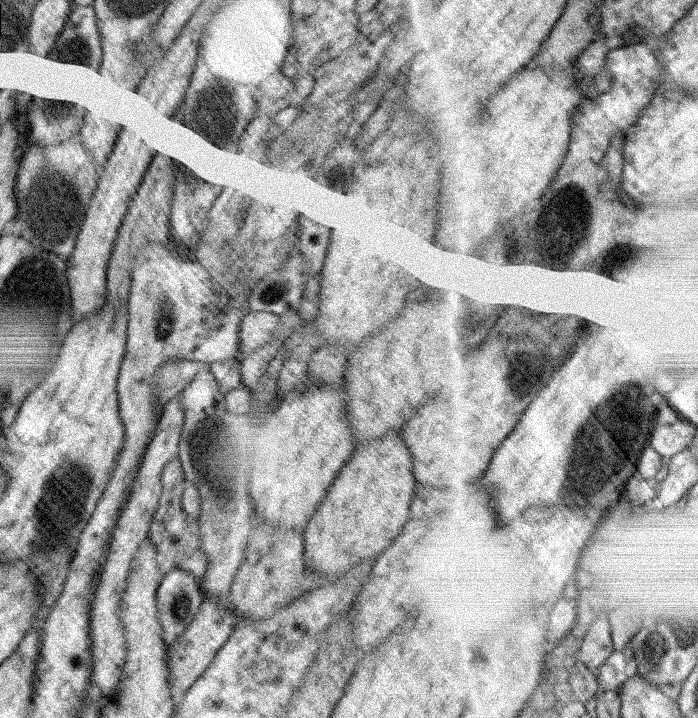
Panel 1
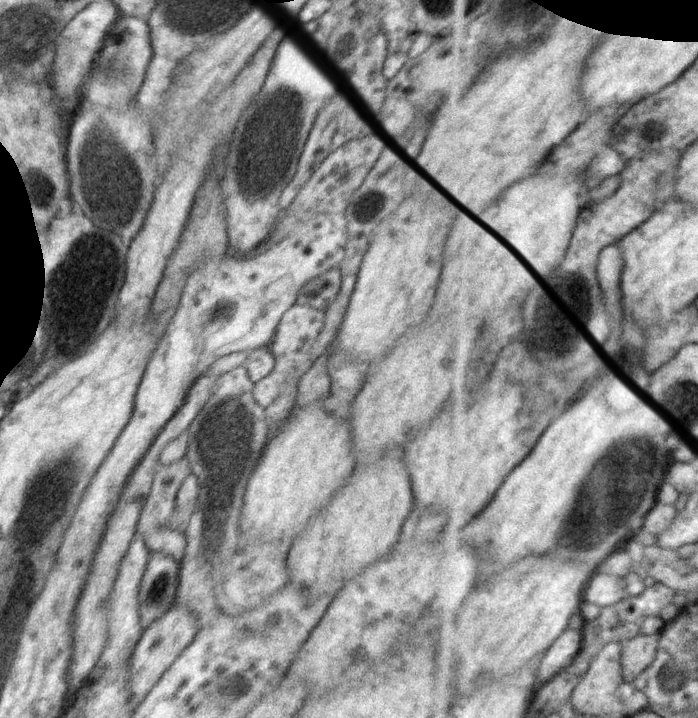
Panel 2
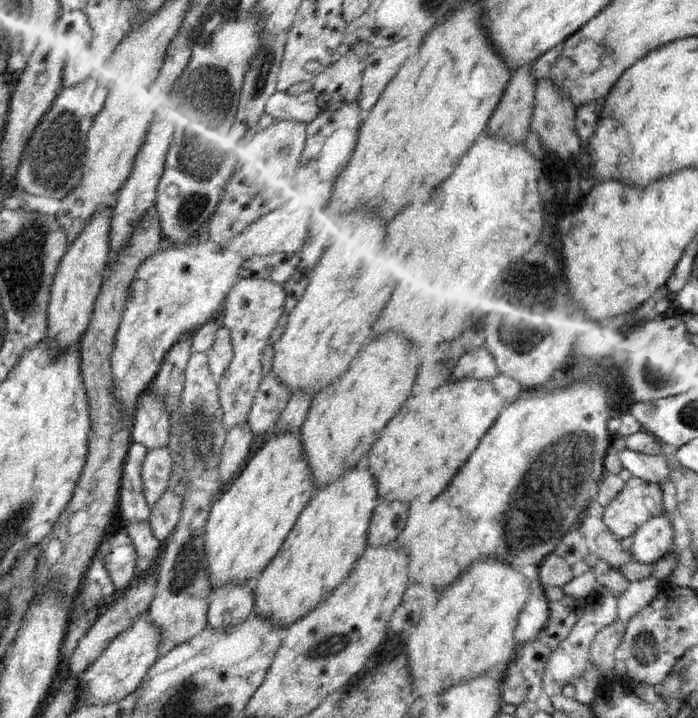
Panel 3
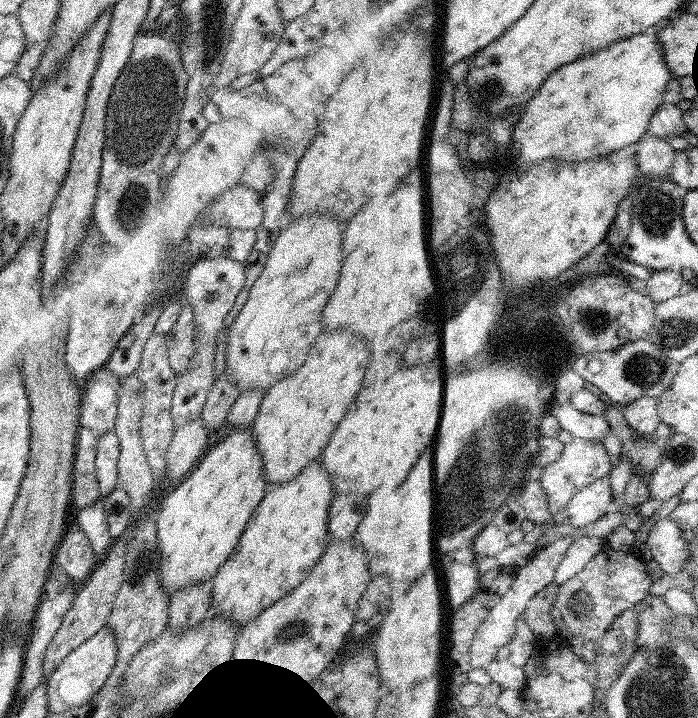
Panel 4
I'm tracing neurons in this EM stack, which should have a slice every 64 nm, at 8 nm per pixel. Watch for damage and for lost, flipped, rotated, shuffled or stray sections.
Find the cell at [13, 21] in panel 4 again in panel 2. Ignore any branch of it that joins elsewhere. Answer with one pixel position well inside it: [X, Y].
[121, 70]

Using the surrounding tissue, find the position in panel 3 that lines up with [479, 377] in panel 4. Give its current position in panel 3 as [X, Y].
[543, 409]

